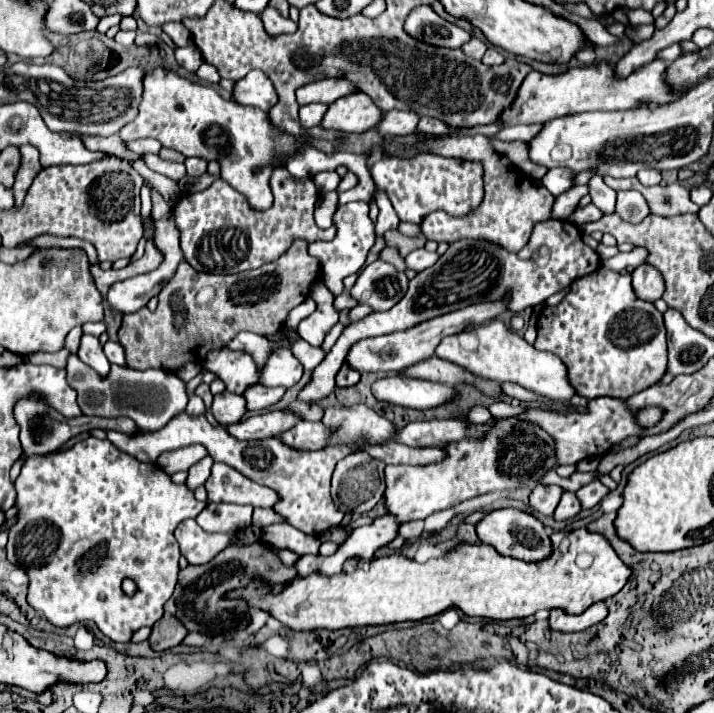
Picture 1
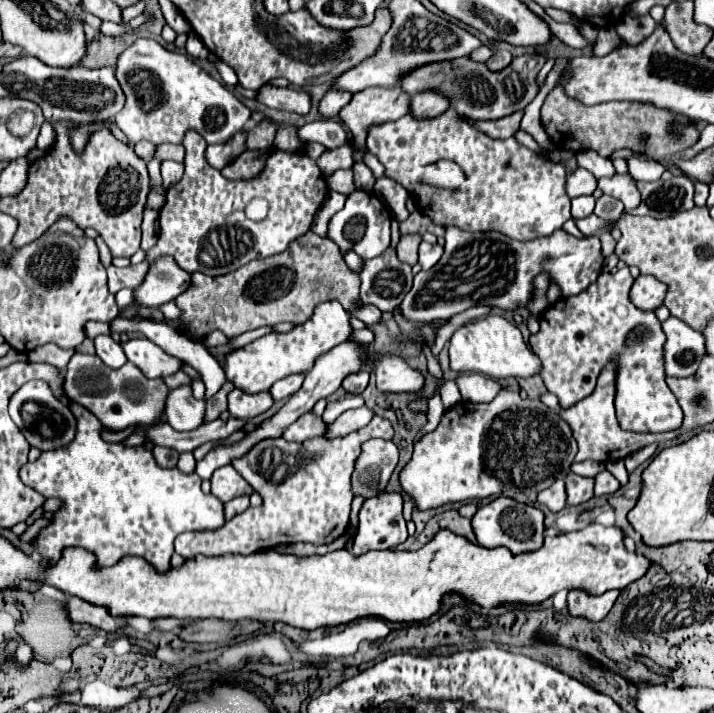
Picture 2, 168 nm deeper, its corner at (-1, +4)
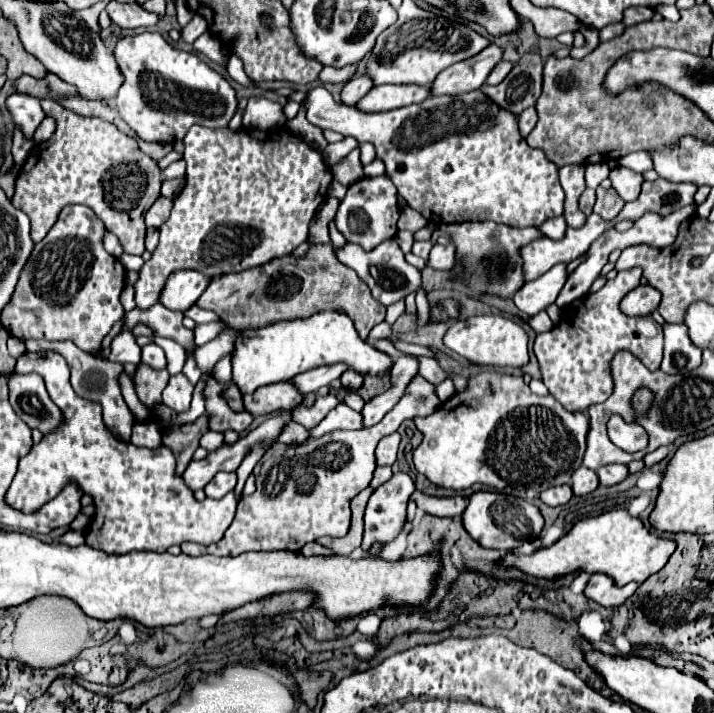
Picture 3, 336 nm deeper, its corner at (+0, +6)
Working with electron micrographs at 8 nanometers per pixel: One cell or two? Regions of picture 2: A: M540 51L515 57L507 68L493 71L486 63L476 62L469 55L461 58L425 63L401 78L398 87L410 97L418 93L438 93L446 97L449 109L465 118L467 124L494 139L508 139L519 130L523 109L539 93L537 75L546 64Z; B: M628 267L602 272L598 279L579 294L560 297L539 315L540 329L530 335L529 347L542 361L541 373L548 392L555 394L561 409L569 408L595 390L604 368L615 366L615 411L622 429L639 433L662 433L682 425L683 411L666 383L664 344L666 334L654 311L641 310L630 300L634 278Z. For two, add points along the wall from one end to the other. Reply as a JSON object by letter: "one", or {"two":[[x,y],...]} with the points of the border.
{"A":{"two":[[522,111],[518,110],[494,120],[481,120],[469,117],[466,120]]},"B":"one"}

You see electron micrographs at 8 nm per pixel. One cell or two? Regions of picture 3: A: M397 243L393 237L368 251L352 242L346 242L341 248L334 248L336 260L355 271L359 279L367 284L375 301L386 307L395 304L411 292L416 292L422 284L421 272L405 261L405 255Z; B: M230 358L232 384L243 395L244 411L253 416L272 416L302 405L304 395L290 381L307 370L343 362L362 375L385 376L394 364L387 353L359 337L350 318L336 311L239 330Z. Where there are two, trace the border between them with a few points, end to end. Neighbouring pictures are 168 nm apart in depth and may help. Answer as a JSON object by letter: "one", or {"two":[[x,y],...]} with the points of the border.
{"A":"one","B":{"two":[[289,381],[269,383],[243,395]]}}

